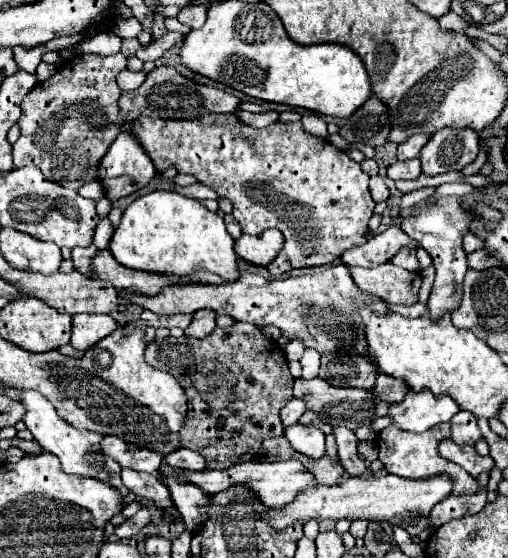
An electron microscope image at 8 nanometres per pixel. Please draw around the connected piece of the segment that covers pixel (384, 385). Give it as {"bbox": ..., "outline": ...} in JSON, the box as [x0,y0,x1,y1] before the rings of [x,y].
{"bbox":[375,374,409,402],"outline":[[[379,374],[377,376],[377,384],[375,388],[379,398],[387,400],[387,402],[401,402],[401,398],[405,398],[405,394],[409,392],[409,386],[403,378],[393,378],[393,376],[387,376],[387,374]]]}

